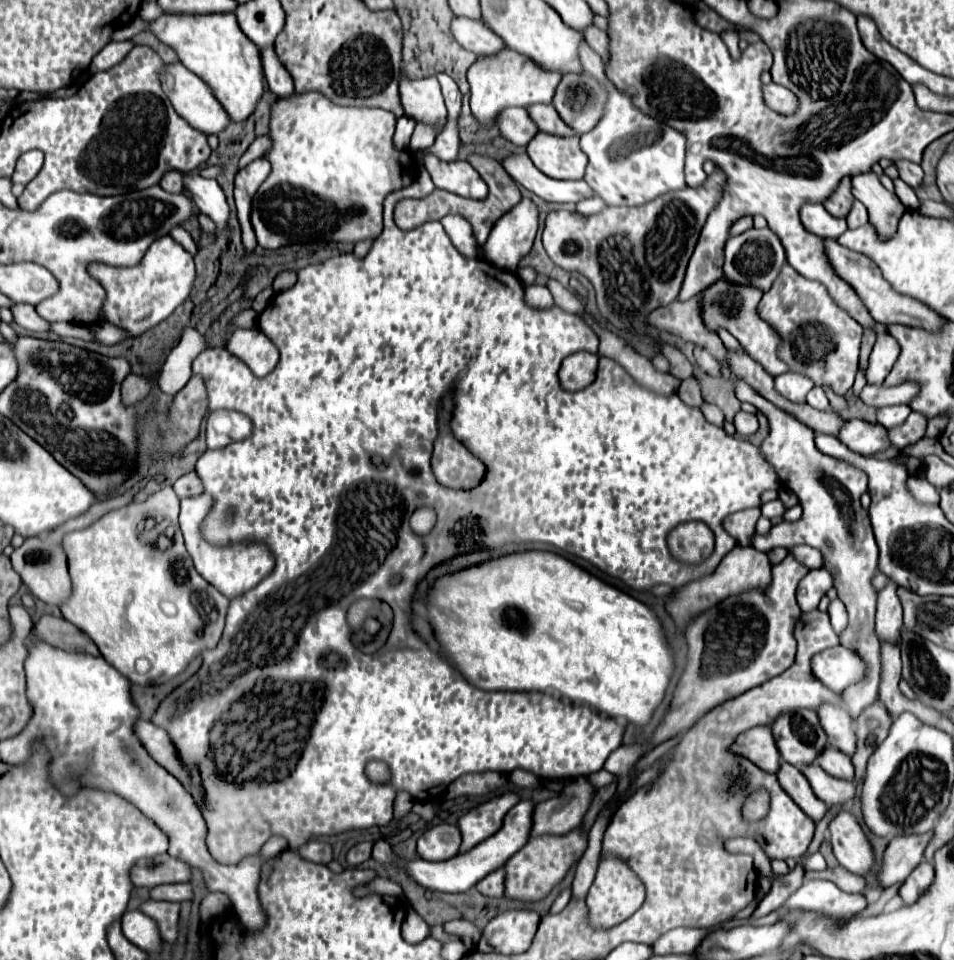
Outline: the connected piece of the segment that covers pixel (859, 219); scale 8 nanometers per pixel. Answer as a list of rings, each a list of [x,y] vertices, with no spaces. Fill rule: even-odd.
[[[855,199],[853,205],[851,205],[851,211],[849,211],[849,215],[847,215],[849,229],[855,229],[855,227],[863,225],[865,221],[869,221],[869,219],[867,219],[867,209],[865,209],[865,205],[863,205],[861,201]]]

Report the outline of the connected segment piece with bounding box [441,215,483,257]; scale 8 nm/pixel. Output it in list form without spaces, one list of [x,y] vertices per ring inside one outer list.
[[[445,215],[441,219],[441,225],[445,227],[447,235],[451,237],[453,245],[467,257],[483,257],[481,245],[475,241],[471,225],[461,215]]]

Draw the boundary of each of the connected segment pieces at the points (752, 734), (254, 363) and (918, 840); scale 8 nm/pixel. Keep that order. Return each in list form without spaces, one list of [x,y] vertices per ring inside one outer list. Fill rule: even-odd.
[[[753,727],[737,737],[737,741],[731,745],[733,753],[739,753],[747,759],[751,759],[759,769],[767,773],[775,773],[779,769],[779,751],[777,743],[773,739],[771,727]]]
[[[243,329],[233,333],[233,339],[227,343],[227,351],[245,361],[257,377],[264,377],[271,372],[279,359],[275,345],[263,333]]]
[[[927,831],[925,835],[899,835],[891,839],[885,851],[883,867],[879,871],[881,885],[889,887],[905,881],[911,875],[911,871],[923,861],[925,849],[931,839],[933,831]]]

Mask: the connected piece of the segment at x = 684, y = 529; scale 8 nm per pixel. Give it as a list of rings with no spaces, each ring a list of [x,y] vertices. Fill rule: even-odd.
[[[681,523],[669,533],[669,549],[677,559],[685,563],[699,563],[705,559],[705,555],[709,555],[707,551],[709,539],[711,539],[711,529],[705,523]]]

